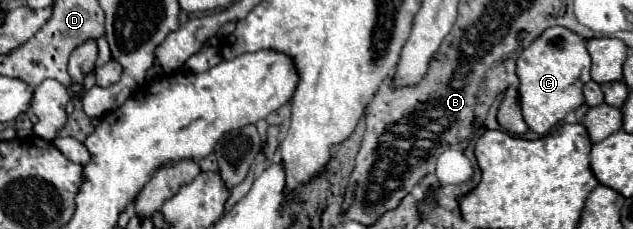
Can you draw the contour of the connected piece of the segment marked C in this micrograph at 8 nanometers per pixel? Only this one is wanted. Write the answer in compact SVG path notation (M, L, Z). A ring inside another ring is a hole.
M563 26L547 28L521 52L517 58L519 106L531 132L547 134L559 120L565 118L567 112L577 110L583 104L581 88L591 80L589 68L591 56L587 52L587 42Z

